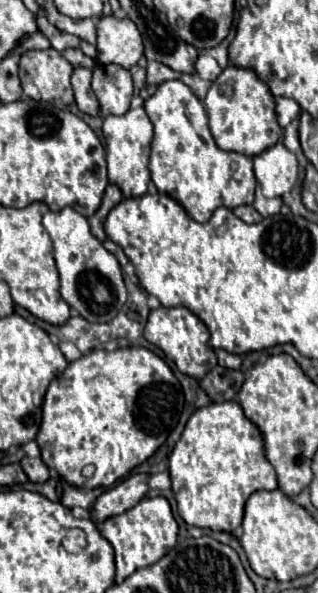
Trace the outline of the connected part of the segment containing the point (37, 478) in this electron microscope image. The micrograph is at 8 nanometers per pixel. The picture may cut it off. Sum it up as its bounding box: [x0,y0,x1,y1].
[20,456,50,482]

